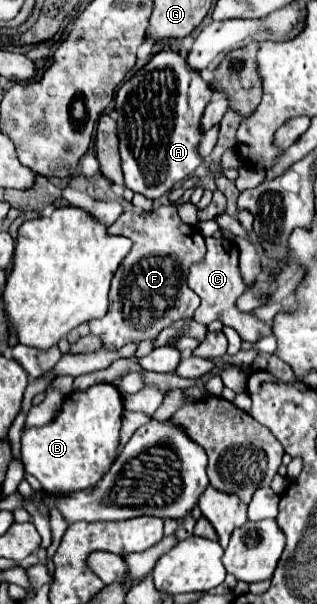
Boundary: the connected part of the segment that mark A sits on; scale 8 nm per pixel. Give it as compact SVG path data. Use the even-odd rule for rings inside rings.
M165 47L151 57L151 61L141 67L127 83L123 83L115 93L115 113L117 113L117 135L119 135L119 153L121 169L125 175L125 187L133 193L141 193L149 199L159 199L165 195L177 181L189 177L205 159L199 155L201 141L201 117L217 91L211 87L201 71L195 71L187 65L187 57L179 51Z

